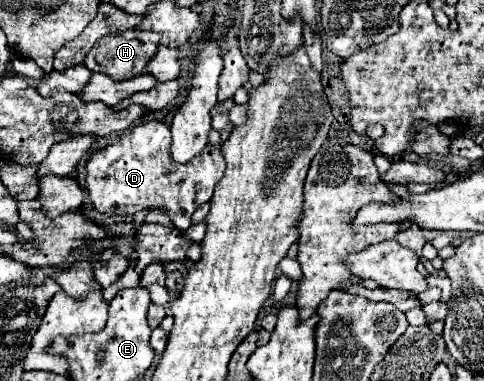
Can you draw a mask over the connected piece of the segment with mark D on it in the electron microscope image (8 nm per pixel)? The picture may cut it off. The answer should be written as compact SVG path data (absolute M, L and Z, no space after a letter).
M144 122L114 140L114 144L88 158L86 188L96 210L106 214L132 216L144 208L164 208L170 212L178 230L190 226L192 212L212 198L214 186L224 176L224 156L218 148L208 146L188 164L178 164L170 156L170 134L164 122Z

